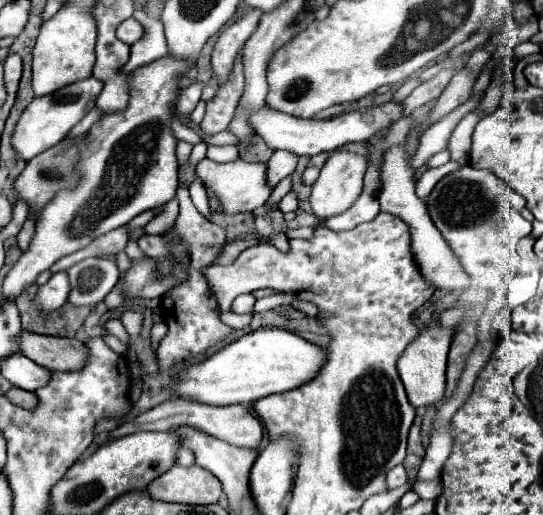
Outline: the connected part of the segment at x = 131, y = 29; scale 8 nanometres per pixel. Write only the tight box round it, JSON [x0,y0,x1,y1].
[117,17,143,45]

